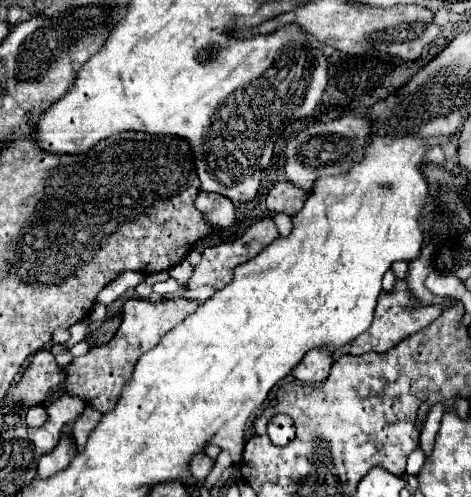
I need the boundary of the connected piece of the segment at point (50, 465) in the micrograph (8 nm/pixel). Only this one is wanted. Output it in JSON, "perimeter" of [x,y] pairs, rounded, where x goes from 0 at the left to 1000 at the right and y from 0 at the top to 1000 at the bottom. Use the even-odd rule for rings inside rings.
{"perimeter":[[[132,877],[123,897],[106,909],[93,913],[81,930],[81,962],[102,962],[102,958],[119,958],[123,950],[132,950],[153,922],[161,918],[161,893],[149,877]]]}

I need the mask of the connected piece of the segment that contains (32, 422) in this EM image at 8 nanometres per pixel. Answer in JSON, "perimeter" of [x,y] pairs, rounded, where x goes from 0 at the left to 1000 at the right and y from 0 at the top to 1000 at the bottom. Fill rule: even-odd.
{"perimeter":[[[76,813],[76,817],[64,817],[55,825],[55,853],[68,857],[68,861],[81,861],[98,849],[98,821],[89,813]]]}

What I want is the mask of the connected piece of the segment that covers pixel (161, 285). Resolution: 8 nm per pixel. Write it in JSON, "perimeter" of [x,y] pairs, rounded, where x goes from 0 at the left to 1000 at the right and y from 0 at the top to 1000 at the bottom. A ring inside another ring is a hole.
{"perimeter":[[[357,559],[352,565],[335,567],[335,571],[327,571],[323,575],[323,584],[331,588],[331,592],[361,592],[361,588],[378,588],[378,584],[384,584],[389,579],[386,573],[382,573],[369,559]]]}

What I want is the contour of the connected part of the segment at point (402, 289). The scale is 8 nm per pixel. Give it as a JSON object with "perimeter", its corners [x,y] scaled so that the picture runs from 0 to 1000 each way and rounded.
{"perimeter":[[[841,563],[841,575],[832,588],[811,588],[803,596],[803,616],[794,628],[794,648],[790,656],[769,668],[743,696],[743,712],[760,716],[760,712],[777,712],[777,708],[820,708],[828,700],[837,700],[841,692],[849,692],[849,684],[892,668],[896,660],[904,660],[921,640],[930,640],[934,620],[930,616],[913,616],[913,620],[887,620],[879,612],[879,604],[870,604],[870,588],[858,563]]]}

